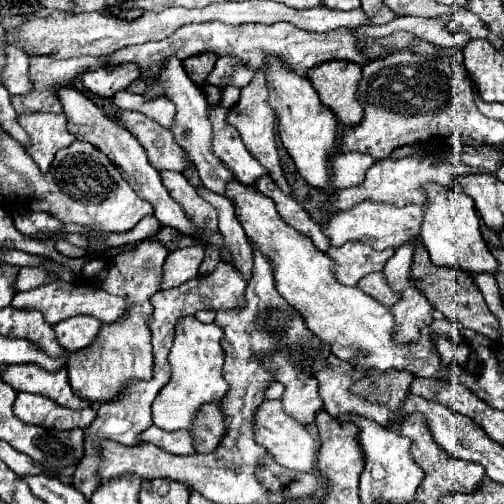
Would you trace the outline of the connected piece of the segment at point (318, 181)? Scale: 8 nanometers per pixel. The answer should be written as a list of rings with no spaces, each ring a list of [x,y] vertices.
[[[270,60],[264,66],[268,88],[270,88],[270,106],[276,108],[278,124],[280,124],[280,140],[288,154],[292,156],[300,176],[314,188],[330,192],[330,172],[328,172],[328,160],[334,154],[336,148],[336,116],[330,108],[326,108],[318,92],[314,90],[312,82],[304,76],[294,74],[290,68],[282,66],[280,60]]]

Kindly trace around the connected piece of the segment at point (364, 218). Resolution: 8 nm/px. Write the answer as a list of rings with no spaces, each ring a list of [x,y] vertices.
[[[364,202],[344,212],[332,214],[332,218],[328,220],[328,224],[322,226],[322,230],[330,238],[332,246],[342,246],[346,240],[358,240],[376,250],[384,250],[384,248],[398,248],[398,244],[406,244],[412,238],[418,238],[422,220],[424,220],[424,206],[420,204],[406,204],[396,208],[380,202]]]

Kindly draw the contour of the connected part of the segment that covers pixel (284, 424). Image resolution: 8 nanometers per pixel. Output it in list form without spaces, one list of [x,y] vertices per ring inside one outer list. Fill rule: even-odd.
[[[264,400],[256,412],[256,440],[274,456],[274,460],[296,472],[316,472],[318,470],[318,442],[314,436],[282,408],[282,400]]]

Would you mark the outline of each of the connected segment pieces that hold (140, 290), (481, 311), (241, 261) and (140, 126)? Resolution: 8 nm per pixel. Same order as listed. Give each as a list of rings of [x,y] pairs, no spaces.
[[[146,238],[134,244],[134,248],[120,252],[108,260],[110,262],[108,278],[100,286],[110,294],[128,298],[128,316],[124,316],[116,324],[102,326],[98,338],[90,346],[78,350],[76,356],[72,356],[72,362],[68,364],[68,378],[74,394],[80,396],[82,400],[88,400],[90,404],[112,402],[120,398],[120,394],[130,382],[150,380],[154,376],[152,372],[154,360],[152,360],[152,344],[150,344],[152,332],[148,328],[148,320],[154,312],[150,298],[156,292],[160,292],[162,270],[168,254],[170,250],[162,242],[154,238]]]
[[[414,240],[414,244],[416,244],[416,252],[414,252],[414,262],[412,262],[412,278],[414,278],[416,288],[428,298],[428,302],[434,306],[434,310],[444,314],[452,322],[460,322],[464,328],[470,328],[470,330],[498,342],[500,340],[500,322],[488,310],[488,304],[486,304],[478,284],[474,282],[474,278],[468,272],[462,272],[458,268],[452,270],[452,268],[440,268],[440,266],[432,264],[428,258],[428,252],[422,248],[420,240]]]
[[[198,186],[196,190],[206,202],[210,202],[218,210],[218,218],[220,218],[218,230],[224,236],[226,246],[230,248],[230,252],[234,256],[234,264],[236,264],[234,268],[248,280],[248,276],[252,276],[252,248],[250,248],[244,228],[240,226],[240,222],[236,218],[234,204],[226,196],[214,194],[212,190],[208,190],[204,186]]]
[[[118,110],[118,118],[132,134],[136,134],[138,142],[144,144],[148,160],[154,164],[154,168],[184,172],[192,164],[190,154],[180,148],[180,144],[176,144],[168,128],[156,124],[154,120],[148,120],[140,112]]]

